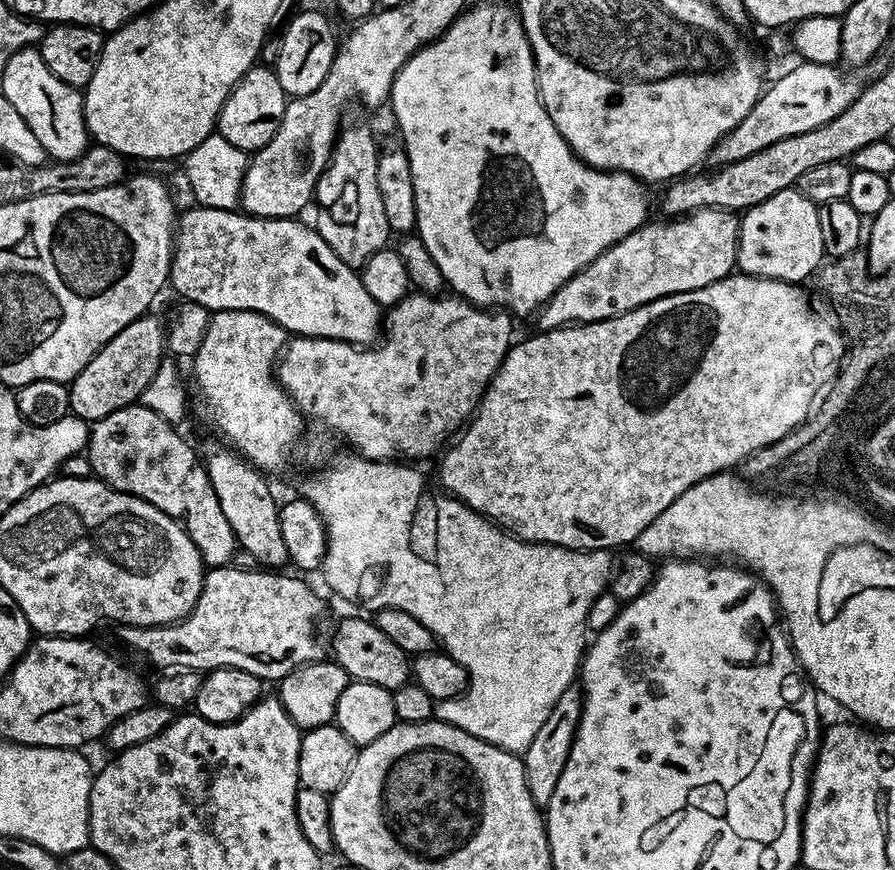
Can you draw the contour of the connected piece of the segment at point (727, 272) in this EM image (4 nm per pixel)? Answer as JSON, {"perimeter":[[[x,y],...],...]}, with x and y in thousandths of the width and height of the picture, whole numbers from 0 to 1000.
{"perimeter":[[[780,239],[759,251],[747,252],[746,257],[725,255],[712,267],[704,268],[686,283],[682,283],[672,294],[664,297],[637,324],[632,324],[598,360],[599,377],[613,382],[620,377],[632,377],[637,372],[673,370],[699,361],[718,349],[731,347],[741,340],[752,340],[759,336],[780,333],[793,329],[809,318],[819,316],[823,307],[822,289],[827,272],[827,248],[811,239]]]}

